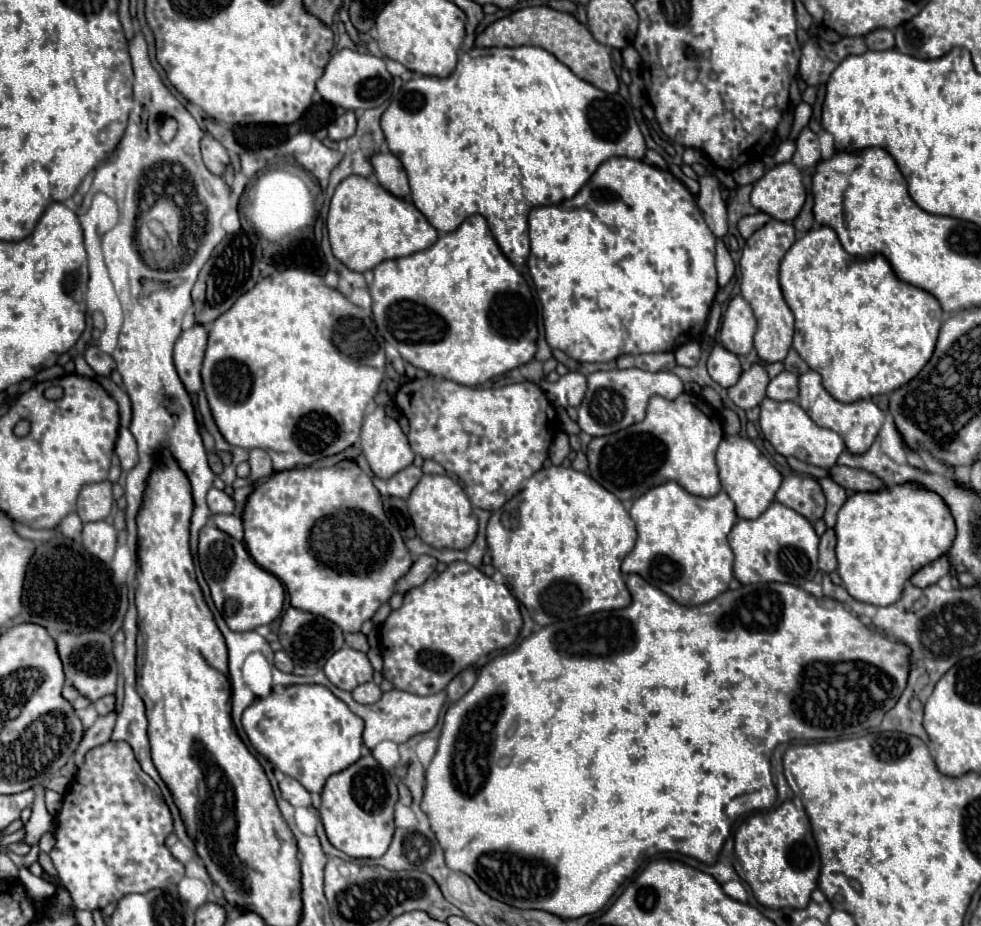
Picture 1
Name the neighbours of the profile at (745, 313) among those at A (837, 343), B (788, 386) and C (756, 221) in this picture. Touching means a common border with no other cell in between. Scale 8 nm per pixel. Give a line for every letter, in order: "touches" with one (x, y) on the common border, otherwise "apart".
A: apart
B: apart
C: apart

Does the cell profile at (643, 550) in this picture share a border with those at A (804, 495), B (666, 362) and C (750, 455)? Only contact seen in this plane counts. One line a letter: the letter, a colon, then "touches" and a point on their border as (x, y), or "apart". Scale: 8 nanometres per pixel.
A: apart
B: apart
C: touches (731, 501)

